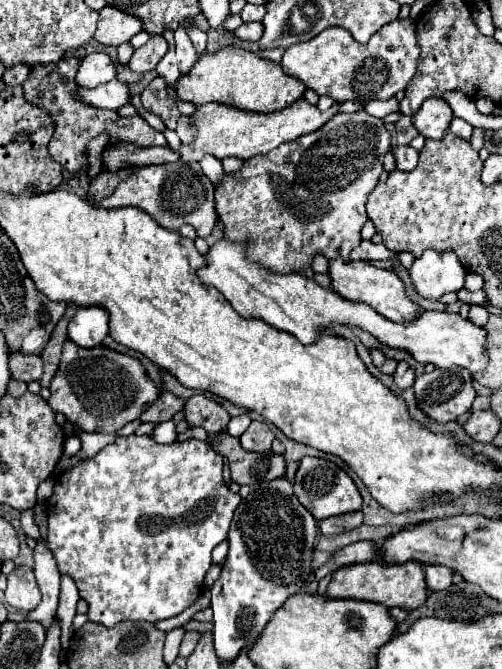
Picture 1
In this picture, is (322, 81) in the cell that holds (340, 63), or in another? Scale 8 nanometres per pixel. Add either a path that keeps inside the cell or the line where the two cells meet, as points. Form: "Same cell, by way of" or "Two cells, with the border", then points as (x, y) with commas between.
Same cell, by way of (332, 72)

